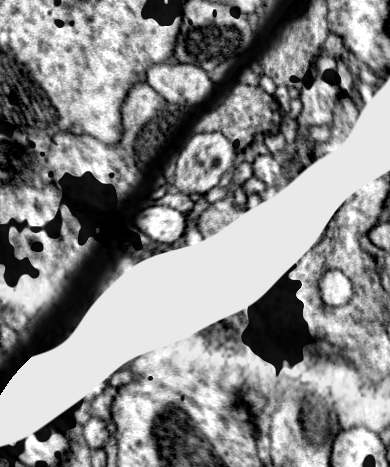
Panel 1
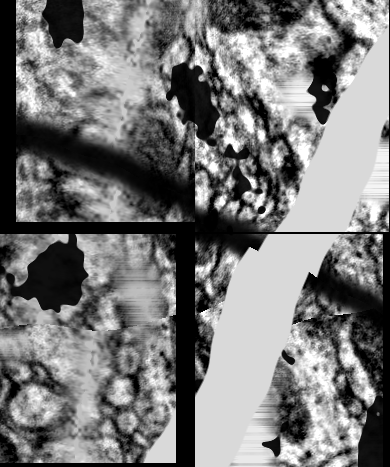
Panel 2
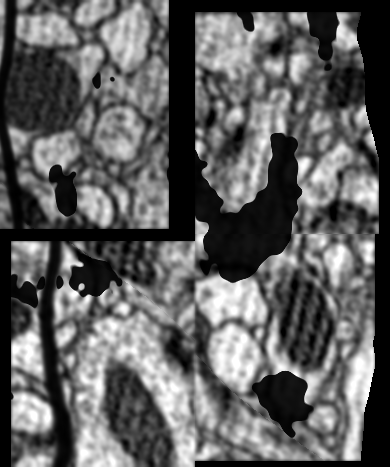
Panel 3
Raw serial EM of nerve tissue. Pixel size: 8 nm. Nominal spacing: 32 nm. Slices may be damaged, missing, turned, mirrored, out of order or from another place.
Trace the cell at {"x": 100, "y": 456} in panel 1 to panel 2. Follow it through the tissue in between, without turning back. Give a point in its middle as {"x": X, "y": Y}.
{"x": 127, "y": 423}

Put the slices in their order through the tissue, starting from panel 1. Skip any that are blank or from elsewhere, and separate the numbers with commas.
1, 3, 2

